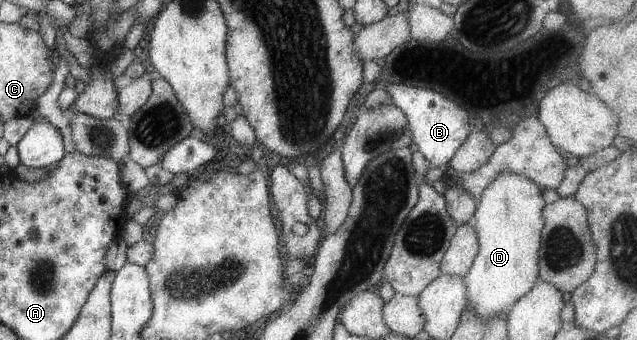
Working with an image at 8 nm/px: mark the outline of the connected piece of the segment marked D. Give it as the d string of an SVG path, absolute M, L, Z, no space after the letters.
M502 171L488 183L477 200L471 222L476 231L479 247L469 271L463 276L463 281L466 285L466 307L472 307L481 319L497 315L509 308L538 280L540 231L544 224L541 210L546 204L541 193L542 189L528 177Z

